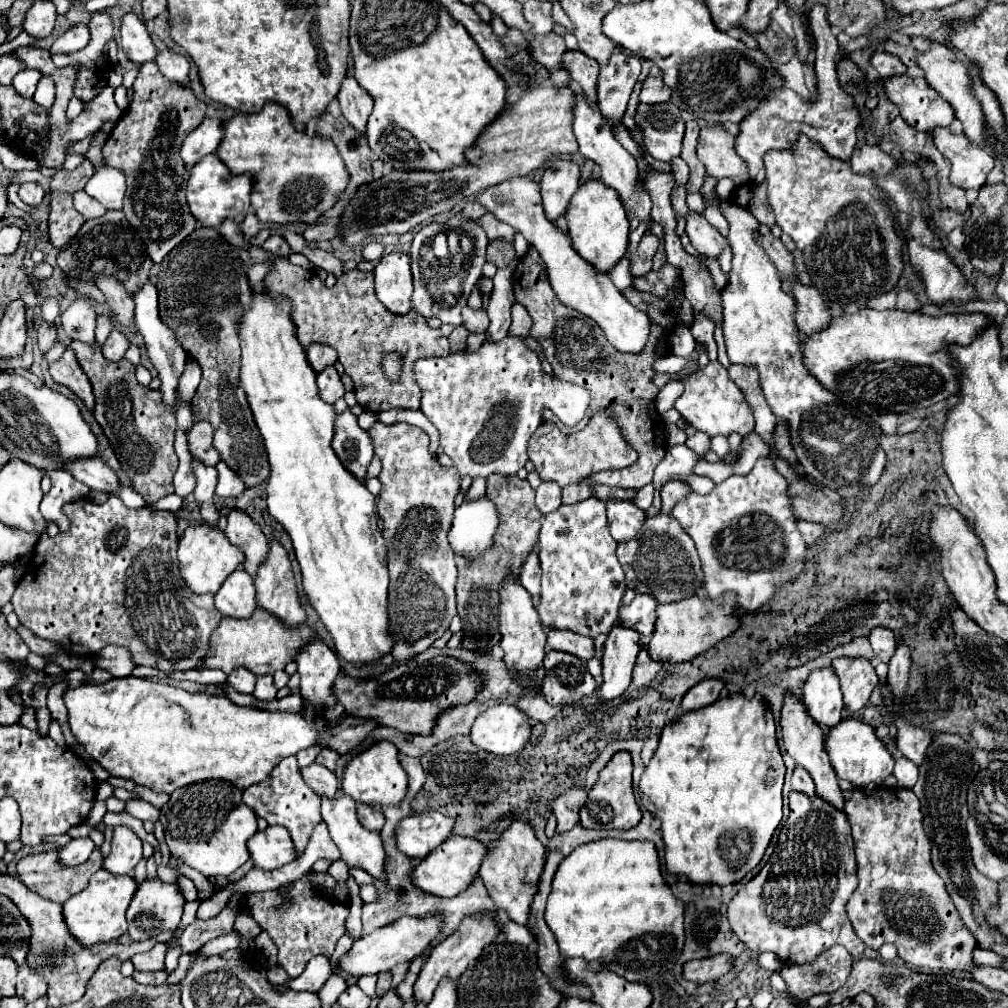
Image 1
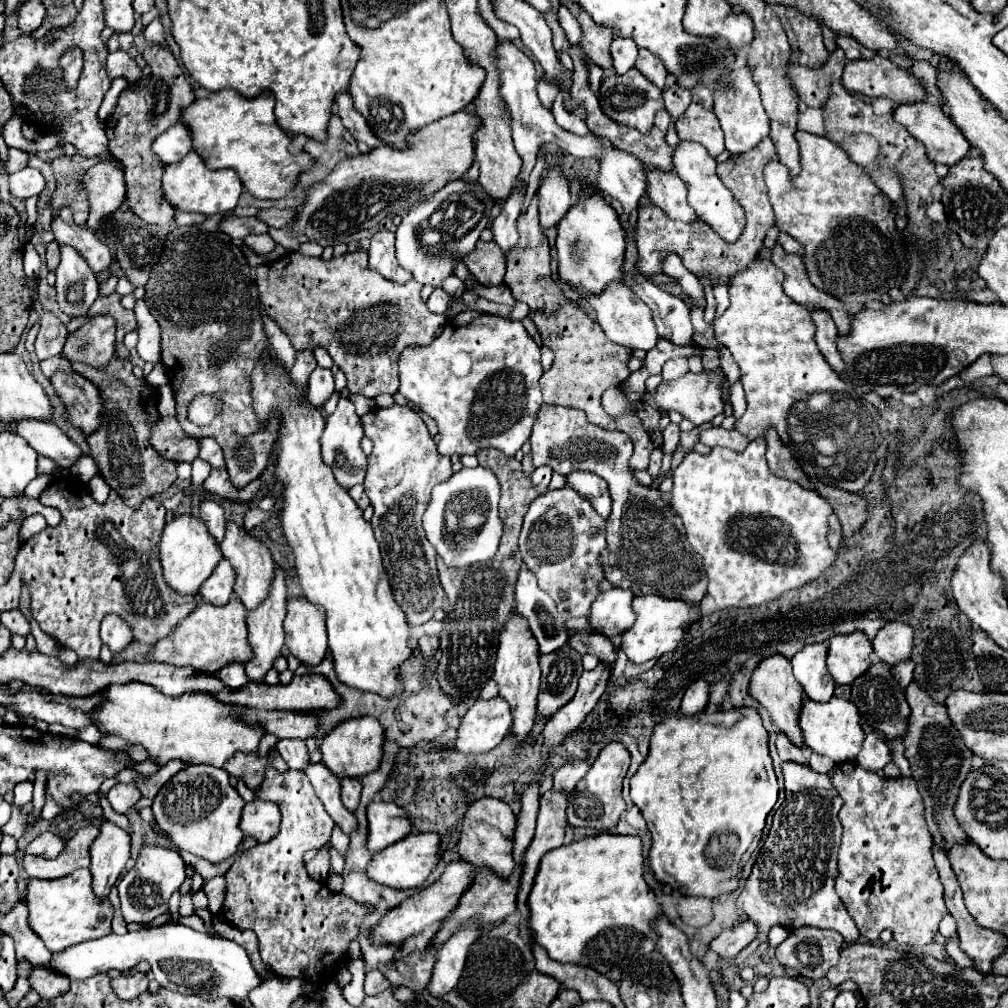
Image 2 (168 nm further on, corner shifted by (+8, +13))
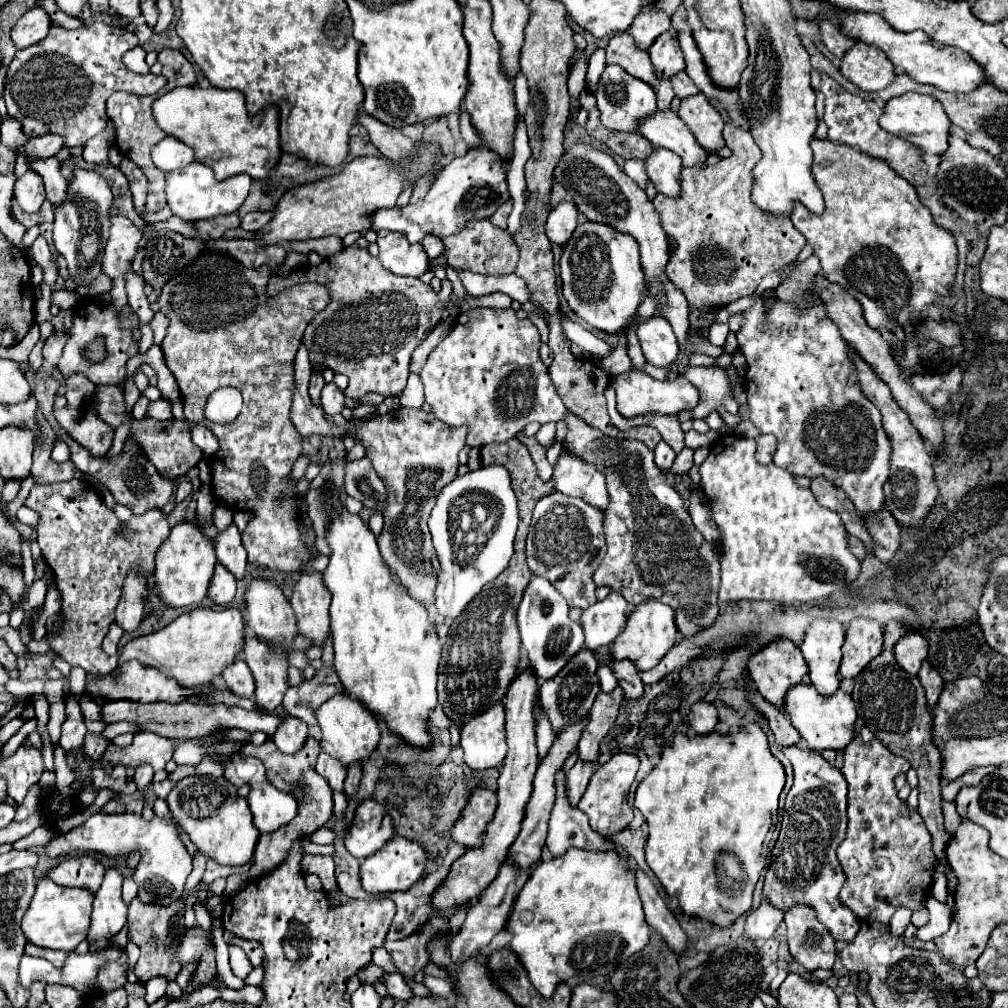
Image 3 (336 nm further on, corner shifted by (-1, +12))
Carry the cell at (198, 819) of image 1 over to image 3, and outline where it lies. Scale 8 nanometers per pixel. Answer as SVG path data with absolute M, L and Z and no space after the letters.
M210 775L184 777L174 785L166 801L176 823L206 857L220 865L244 865L252 859L260 831L252 825L248 801L236 793L236 787L228 779Z

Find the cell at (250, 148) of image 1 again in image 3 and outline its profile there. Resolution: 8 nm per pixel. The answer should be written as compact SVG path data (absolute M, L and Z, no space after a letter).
M178 87L158 97L152 103L152 111L160 129L178 137L186 145L192 145L196 161L208 165L218 181L240 173L246 173L256 181L266 181L268 171L272 171L280 161L278 105L268 105L260 113L248 117L246 99L240 91Z

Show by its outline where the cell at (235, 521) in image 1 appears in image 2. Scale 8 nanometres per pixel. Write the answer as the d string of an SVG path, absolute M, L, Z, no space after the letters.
M227 522L227 534L225 534L225 540L221 542L221 552L223 552L225 560L229 560L233 570L235 570L235 588L233 588L233 592L243 602L247 612L255 610L267 598L271 580L275 576L275 562L273 562L269 550L261 542L251 538L247 534L247 530L243 530L241 526L237 526L235 522Z

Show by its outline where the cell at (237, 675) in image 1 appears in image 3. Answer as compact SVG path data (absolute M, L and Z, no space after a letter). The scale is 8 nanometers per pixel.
M238 659L238 661L234 661L230 667L226 667L226 669L222 671L222 677L224 677L228 689L232 689L234 695L246 697L246 699L250 699L250 697L254 695L252 673L250 673L248 665L246 665L242 659Z

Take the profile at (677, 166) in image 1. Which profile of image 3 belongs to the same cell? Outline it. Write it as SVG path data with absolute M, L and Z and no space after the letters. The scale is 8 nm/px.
M661 79L656 93L659 110L665 110L669 108L673 98L675 97L672 89L671 79Z

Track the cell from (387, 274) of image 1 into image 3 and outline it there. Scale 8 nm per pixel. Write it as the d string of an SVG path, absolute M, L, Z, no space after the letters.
M378 231L380 263L384 269L402 277L420 277L428 271L428 255L422 245L410 245L402 233Z

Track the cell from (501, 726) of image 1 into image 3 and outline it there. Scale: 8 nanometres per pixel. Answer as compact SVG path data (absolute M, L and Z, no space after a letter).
M502 703L472 717L462 729L460 745L470 769L498 767L506 757L506 711Z

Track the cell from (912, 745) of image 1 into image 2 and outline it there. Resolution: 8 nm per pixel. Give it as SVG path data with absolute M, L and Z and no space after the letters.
M911 660L895 664L893 674L895 674L895 678L901 682L901 690L905 690L905 688L907 688L907 684L911 682L911 678L913 678L913 670L915 670L915 664L913 664Z

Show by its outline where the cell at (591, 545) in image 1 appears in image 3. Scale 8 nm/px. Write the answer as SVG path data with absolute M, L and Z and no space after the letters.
M554 491L552 495L546 495L536 503L530 533L526 539L528 567L534 571L534 575L546 577L562 593L568 607L572 607L572 609L578 607L584 611L596 603L596 585L592 581L592 573L596 571L596 567L600 565L600 561L606 553L606 541L604 541L602 525L604 525L604 513L598 507L588 505L580 497L568 497L568 495Z

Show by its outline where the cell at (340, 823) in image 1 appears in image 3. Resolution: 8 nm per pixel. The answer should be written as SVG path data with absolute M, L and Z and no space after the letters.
M324 751L318 757L316 763L316 771L328 781L328 785L332 787L332 791L342 793L344 791L344 779L346 779L346 767L340 765L340 761L328 757Z

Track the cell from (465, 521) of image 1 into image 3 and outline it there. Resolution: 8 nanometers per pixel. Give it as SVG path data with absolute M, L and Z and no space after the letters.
M490 465L456 477L440 491L428 527L432 545L440 557L436 609L440 615L456 619L468 601L506 569L514 553L518 507L508 471L500 465Z

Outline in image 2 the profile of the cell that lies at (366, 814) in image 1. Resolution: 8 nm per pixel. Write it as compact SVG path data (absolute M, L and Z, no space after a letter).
M341 780L341 800L349 812L359 804L361 782L359 780Z

